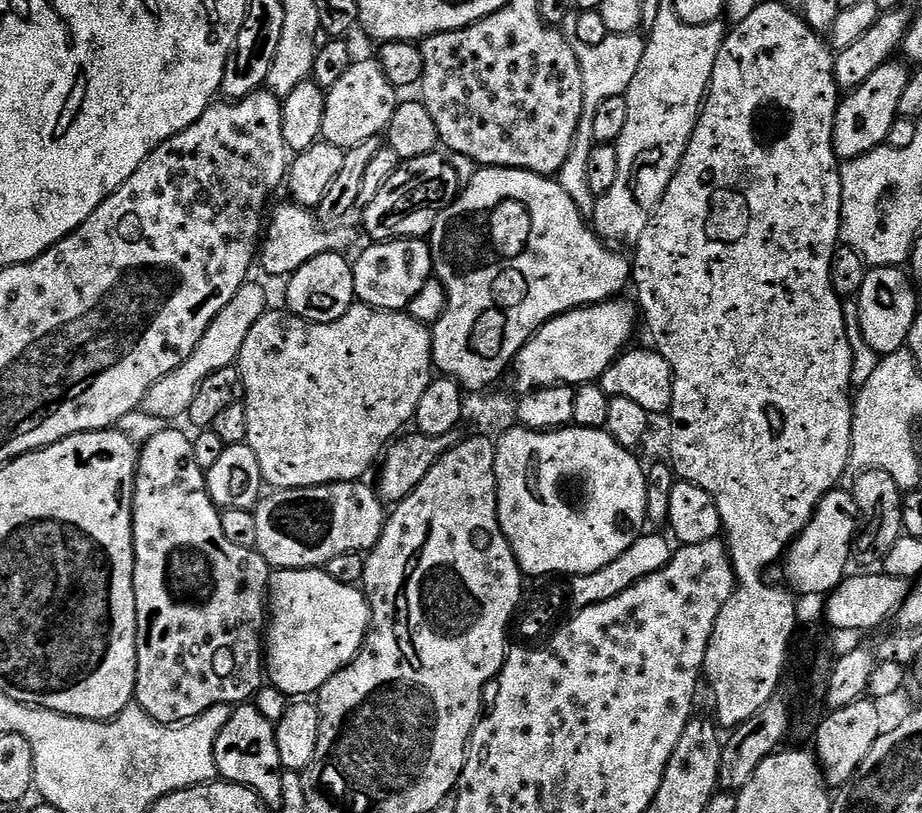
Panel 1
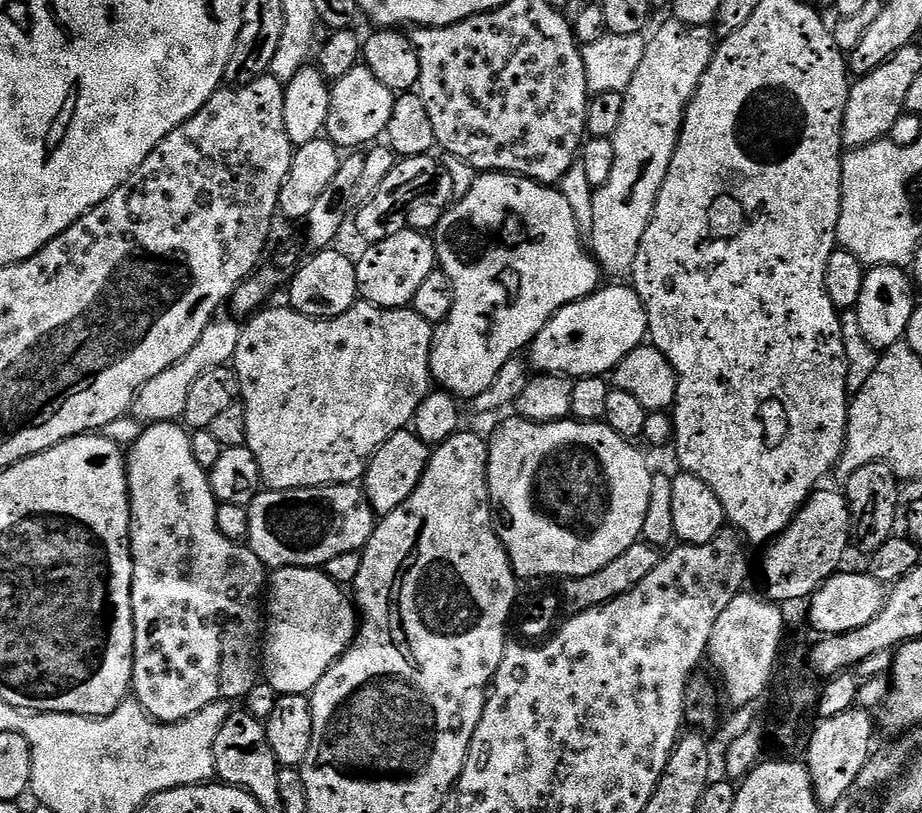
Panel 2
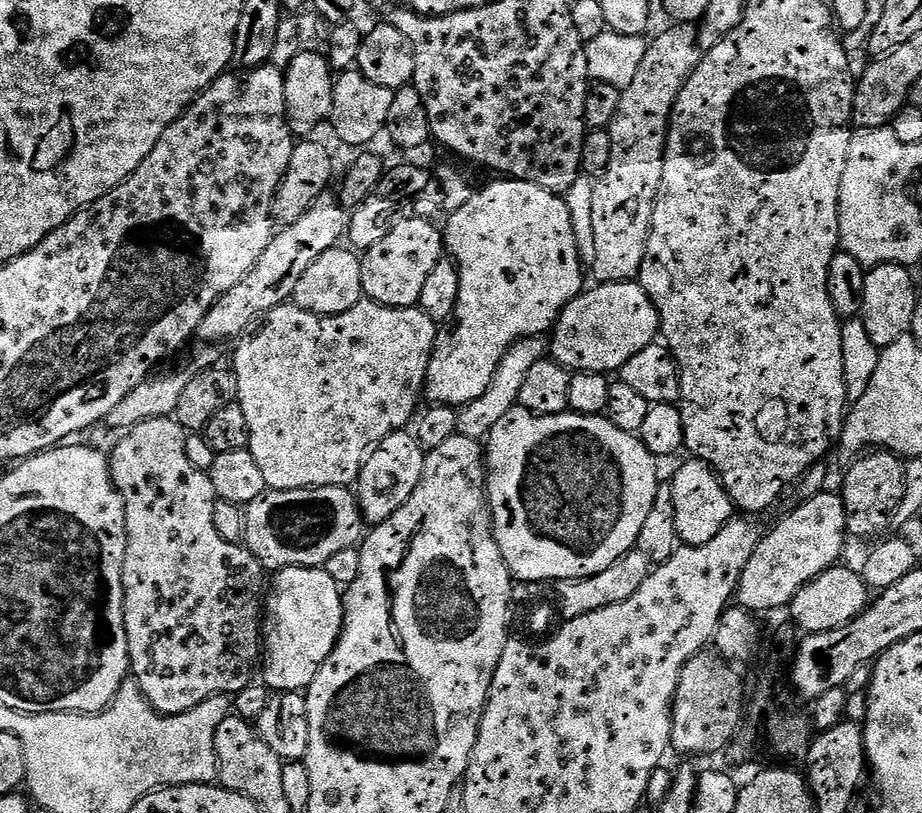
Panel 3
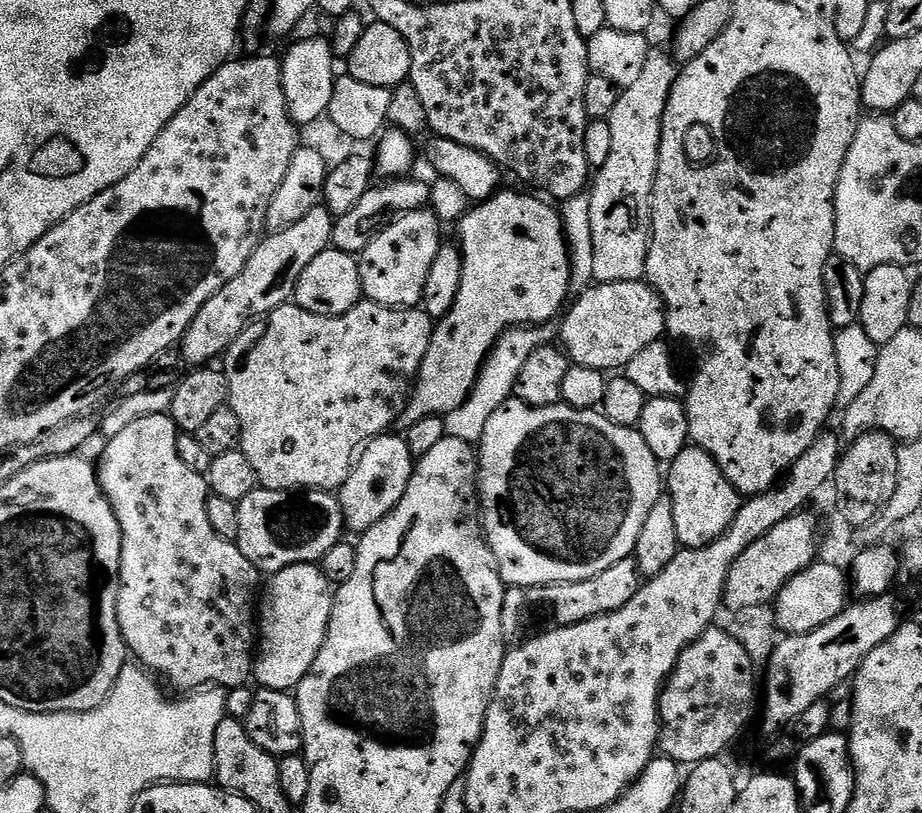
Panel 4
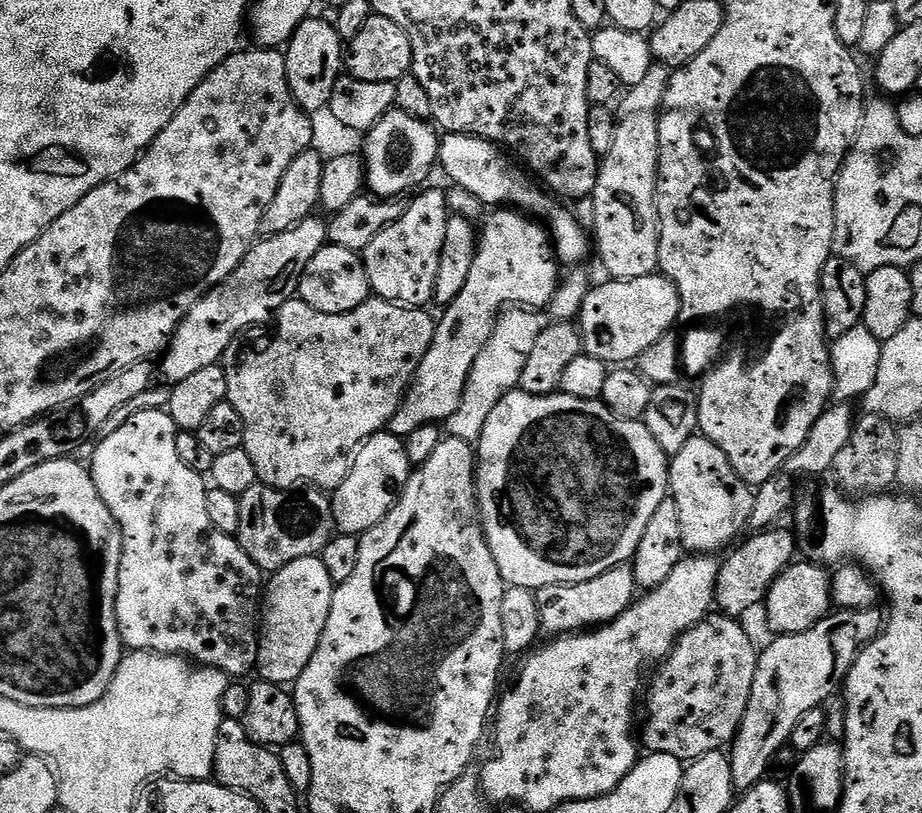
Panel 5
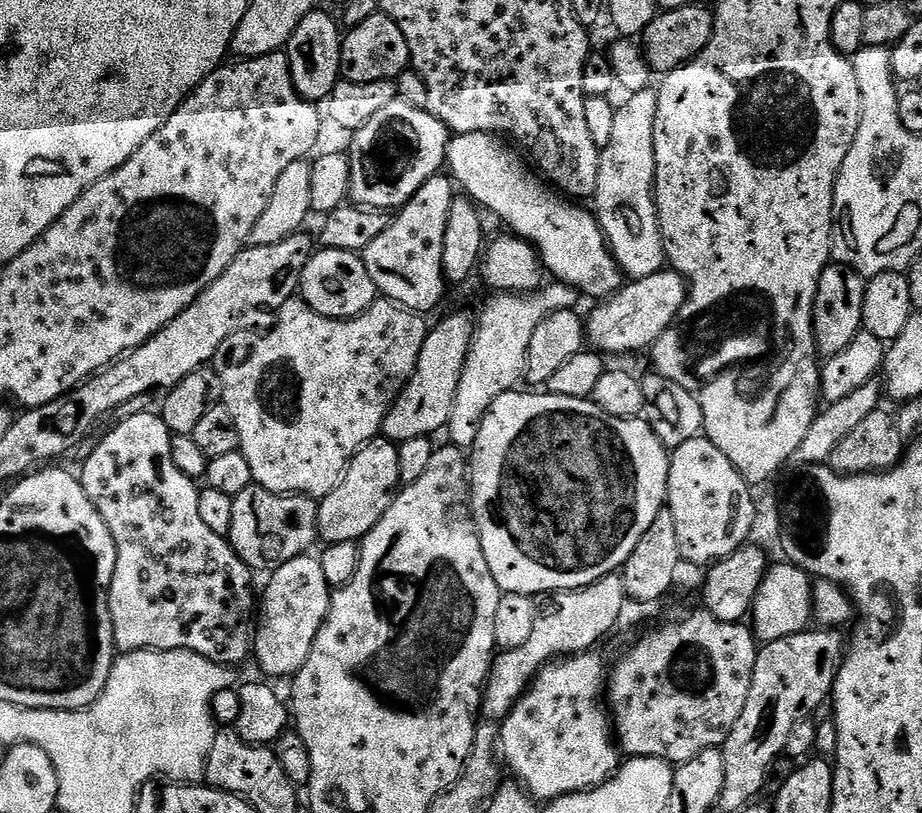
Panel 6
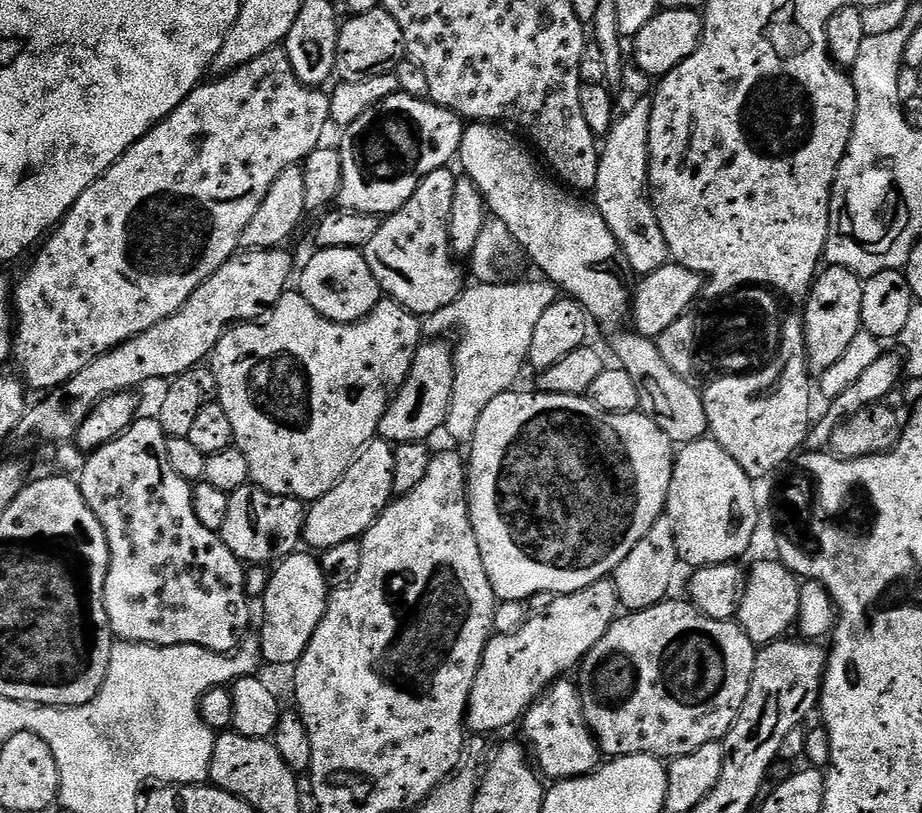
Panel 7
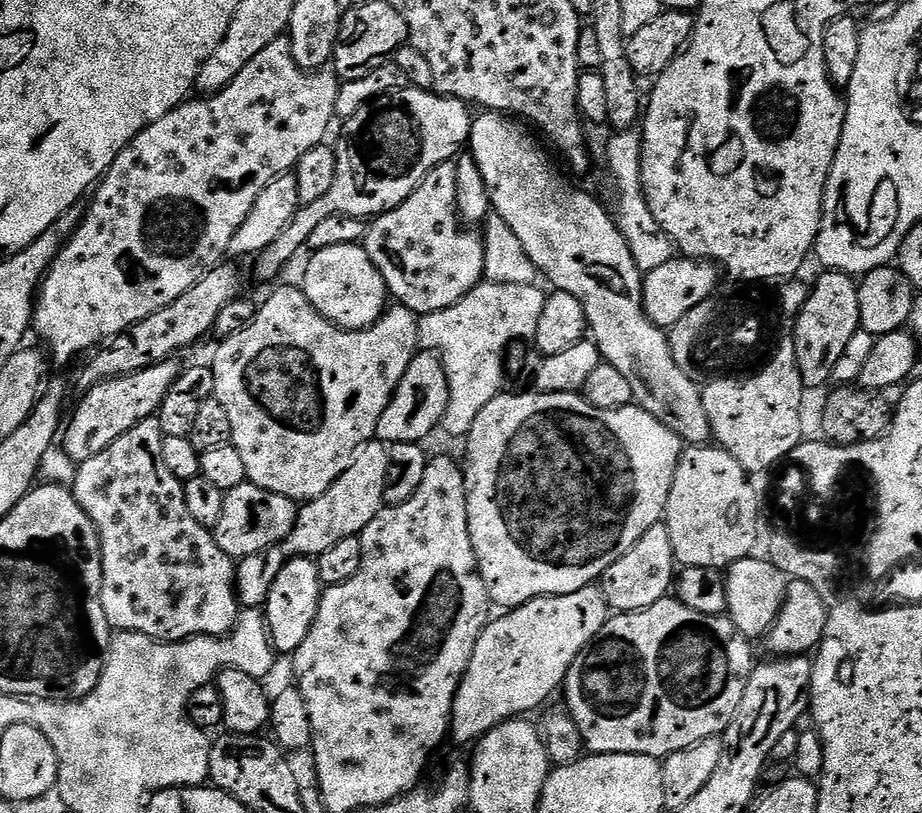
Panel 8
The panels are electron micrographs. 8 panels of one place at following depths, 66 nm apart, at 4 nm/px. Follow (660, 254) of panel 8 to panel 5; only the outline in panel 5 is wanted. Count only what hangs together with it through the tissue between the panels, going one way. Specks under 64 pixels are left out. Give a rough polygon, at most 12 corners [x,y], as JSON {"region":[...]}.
{"region":[[669,69],[619,97],[590,197],[613,280],[659,269],[656,167]]}

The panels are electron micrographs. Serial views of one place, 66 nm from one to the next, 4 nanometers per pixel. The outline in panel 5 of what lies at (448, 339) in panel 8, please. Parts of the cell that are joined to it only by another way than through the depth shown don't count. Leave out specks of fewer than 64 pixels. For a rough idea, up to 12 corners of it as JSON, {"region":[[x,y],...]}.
{"region":[[584,270],[563,277],[543,310],[500,313],[446,422],[475,445],[486,418],[520,387],[551,324],[579,317]]}

